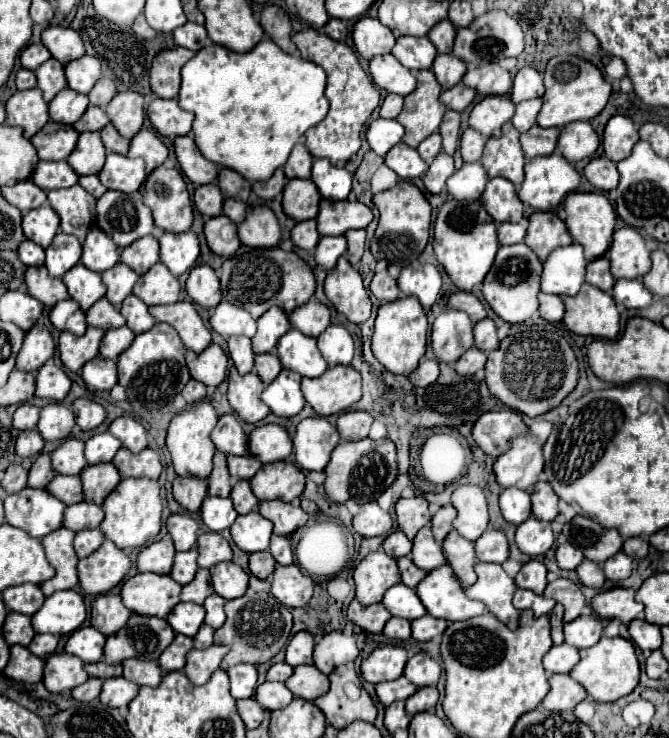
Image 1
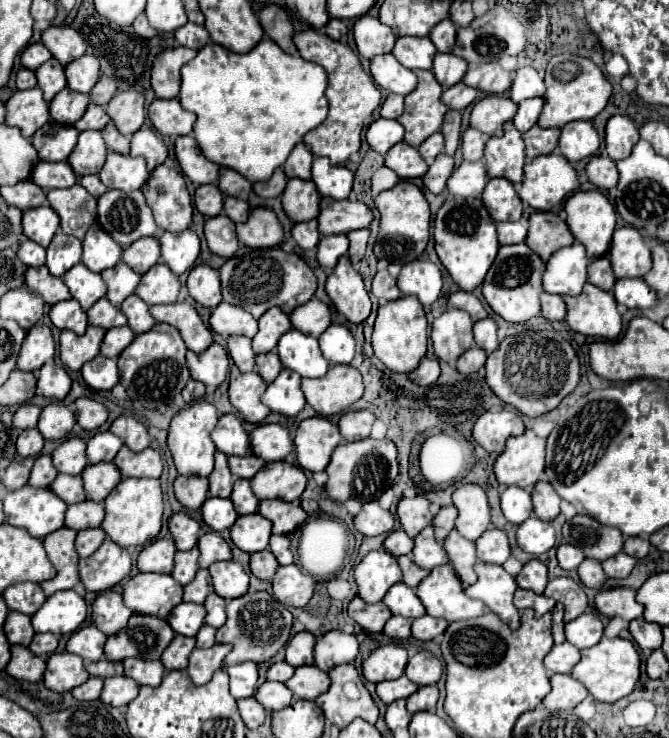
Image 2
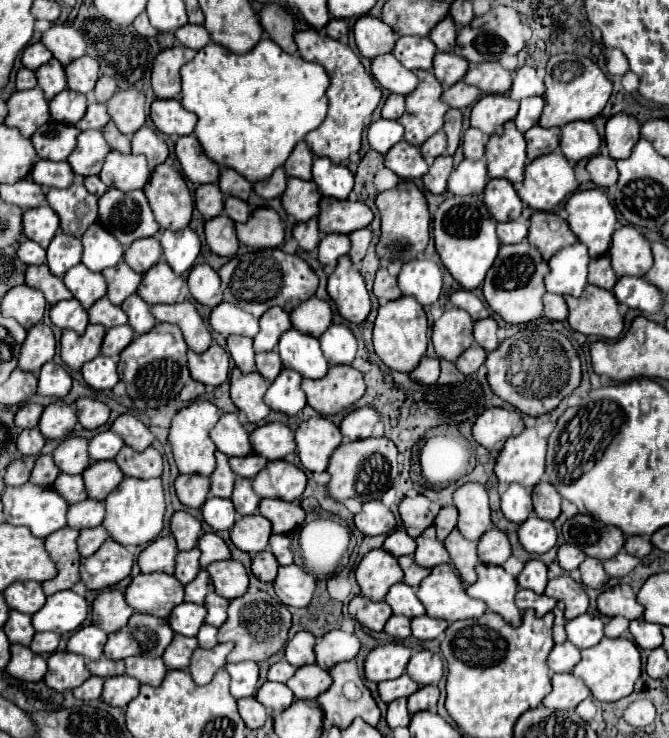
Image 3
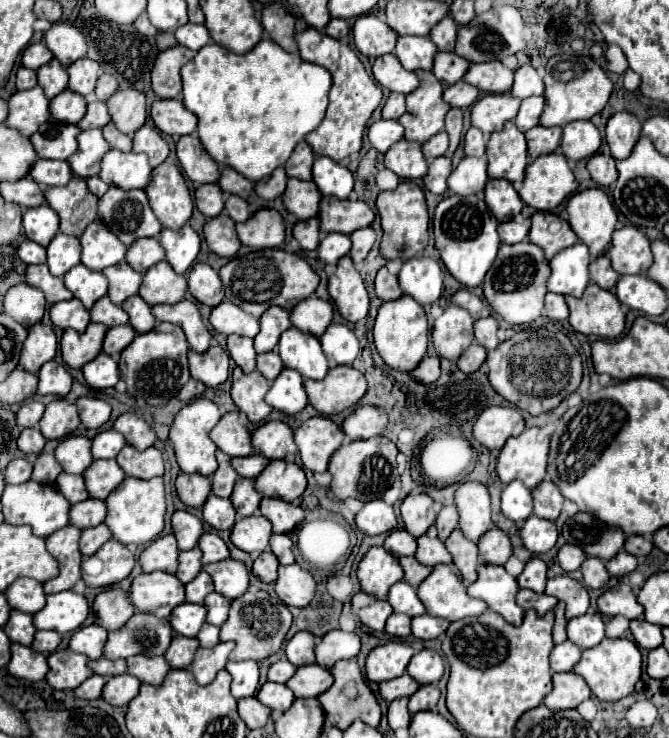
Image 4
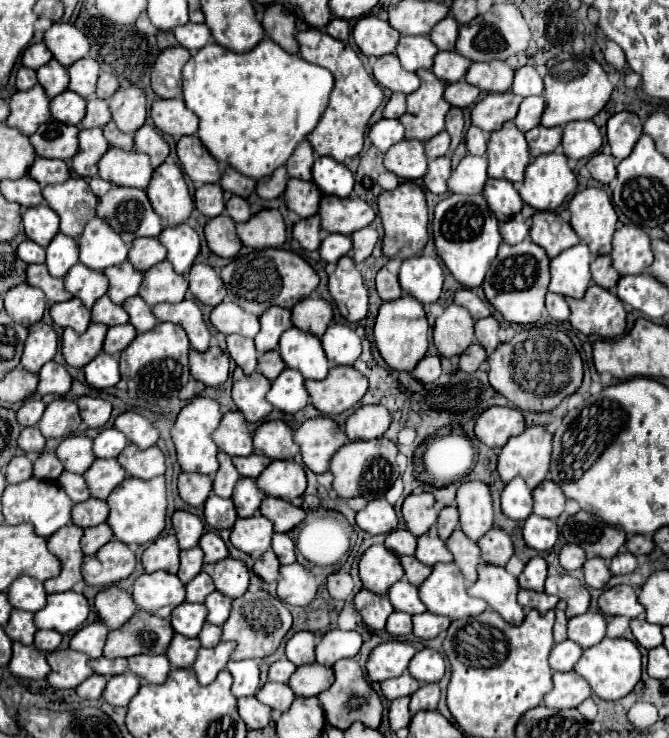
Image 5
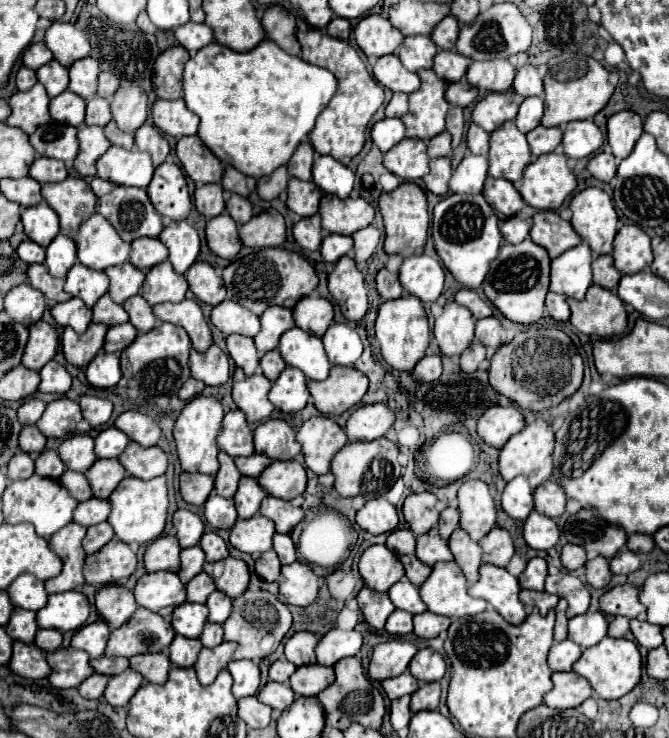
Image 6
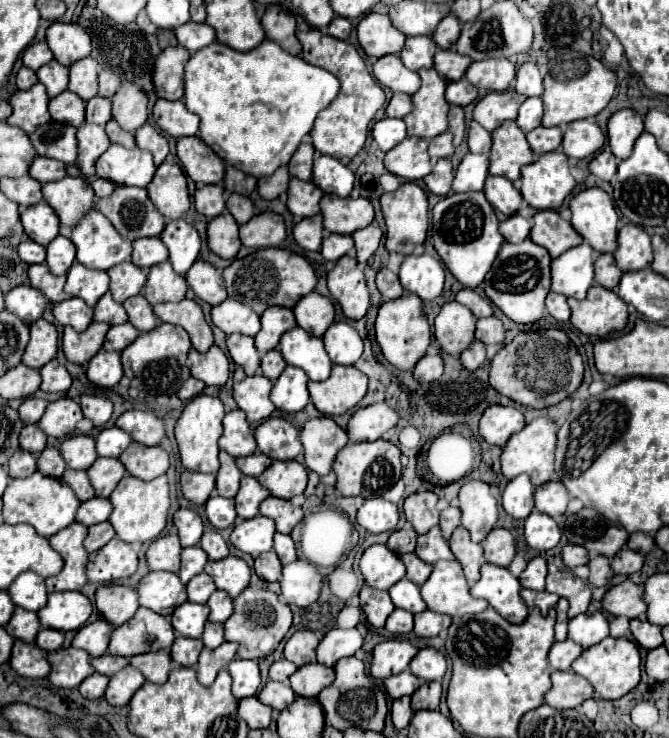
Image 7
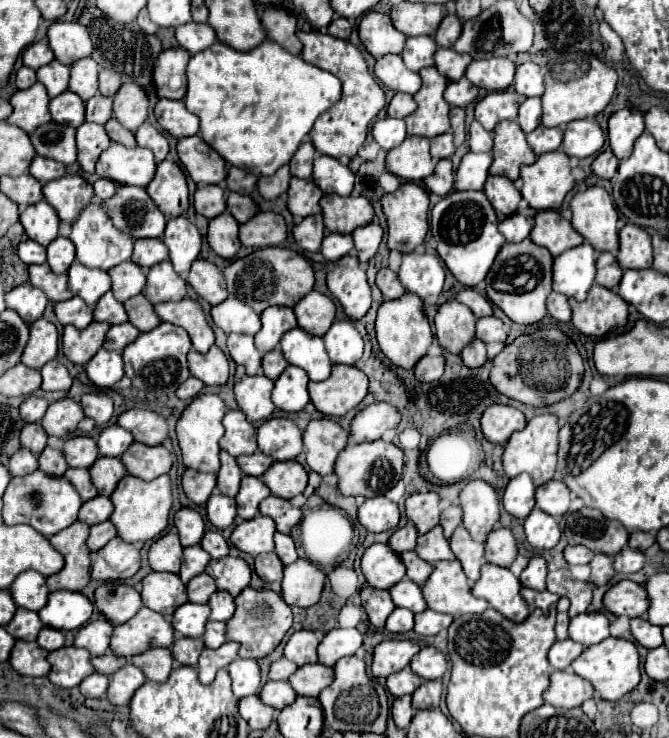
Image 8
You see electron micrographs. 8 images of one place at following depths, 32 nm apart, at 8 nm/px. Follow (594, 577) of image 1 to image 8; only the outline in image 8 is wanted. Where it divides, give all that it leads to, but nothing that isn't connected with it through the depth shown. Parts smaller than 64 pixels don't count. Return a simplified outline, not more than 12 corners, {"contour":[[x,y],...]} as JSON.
{"contour":[[596,554],[590,562],[590,582],[604,586],[614,576],[612,558]]}

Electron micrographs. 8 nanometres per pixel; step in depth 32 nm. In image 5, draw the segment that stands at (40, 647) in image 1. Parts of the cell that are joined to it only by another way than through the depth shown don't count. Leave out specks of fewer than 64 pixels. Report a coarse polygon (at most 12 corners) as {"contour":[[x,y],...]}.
{"contour":[[38,630],[36,650],[54,652],[62,642],[56,630]]}

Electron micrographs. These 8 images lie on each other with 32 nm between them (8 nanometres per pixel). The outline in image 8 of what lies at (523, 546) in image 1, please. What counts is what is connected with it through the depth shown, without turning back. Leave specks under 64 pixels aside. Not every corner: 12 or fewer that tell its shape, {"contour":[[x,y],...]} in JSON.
{"contour":[[538,508],[526,518],[530,546],[554,548],[560,540],[558,522]]}

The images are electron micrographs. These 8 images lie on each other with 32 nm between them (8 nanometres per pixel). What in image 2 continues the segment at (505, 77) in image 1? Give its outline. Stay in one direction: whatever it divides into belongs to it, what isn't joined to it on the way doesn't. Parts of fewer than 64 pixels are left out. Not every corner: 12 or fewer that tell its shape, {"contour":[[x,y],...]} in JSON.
{"contour":[[500,64],[470,68],[462,80],[484,94],[504,94],[512,74]]}

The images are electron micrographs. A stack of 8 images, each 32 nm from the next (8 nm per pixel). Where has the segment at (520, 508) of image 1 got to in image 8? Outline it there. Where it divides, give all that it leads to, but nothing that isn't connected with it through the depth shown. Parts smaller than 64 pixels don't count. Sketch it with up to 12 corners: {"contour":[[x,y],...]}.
{"contour":[[528,474],[512,478],[502,504],[514,518],[534,508],[534,484]]}

